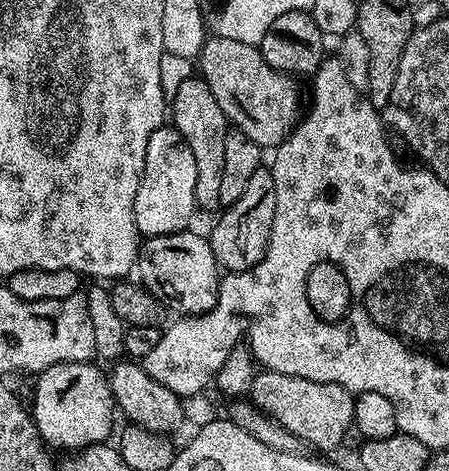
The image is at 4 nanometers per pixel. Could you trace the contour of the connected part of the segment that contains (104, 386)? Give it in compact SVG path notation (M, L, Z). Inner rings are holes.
M93 362L58 364L37 376L32 414L38 436L47 448L78 453L105 444L114 427L116 404L107 372Z

